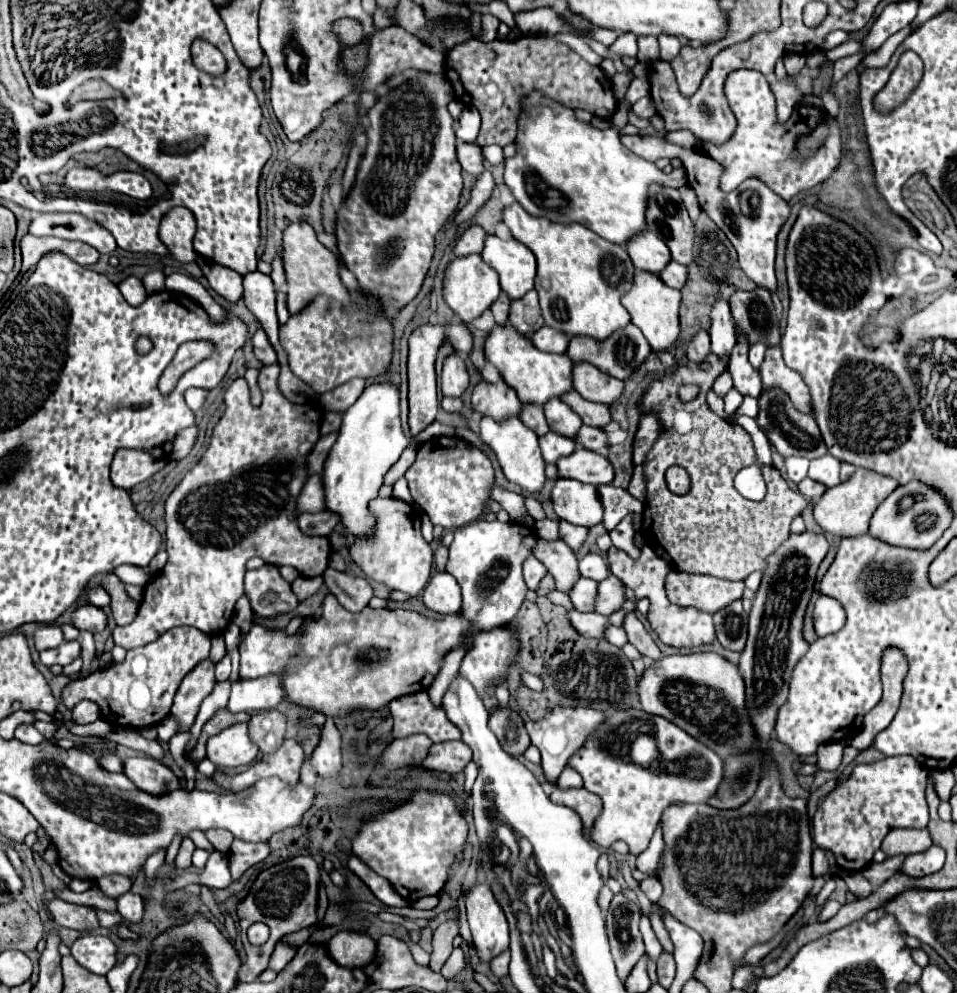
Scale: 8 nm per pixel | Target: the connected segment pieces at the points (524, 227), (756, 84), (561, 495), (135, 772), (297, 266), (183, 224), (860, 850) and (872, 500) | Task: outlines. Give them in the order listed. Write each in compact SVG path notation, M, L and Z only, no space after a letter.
M517 202L503 212L503 222L511 234L523 242L537 258L535 290L539 292L545 326L569 336L609 338L615 330L625 328L631 318L621 306L623 294L633 286L633 262L625 248L605 242L585 226L553 224L545 218L527 214Z
M735 70L725 80L725 96L735 112L737 118L737 130L731 136L731 140L723 146L703 144L707 154L723 164L725 172L721 176L721 188L725 192L735 190L745 178L759 176L771 190L775 190L785 200L793 198L797 192L813 188L815 184L827 180L841 158L841 136L839 128L833 122L831 132L819 152L809 160L797 160L793 156L795 138L799 134L805 134L805 106L799 106L793 112L793 120L789 124L781 126L775 118L775 96L761 72L755 70Z
M559 478L555 482L551 500L557 516L571 524L591 528L603 518L601 498L597 494L597 486L593 484Z
M149 756L127 758L123 760L123 764L125 764L125 776L143 792L159 796L181 788L181 780L173 774L173 770L169 770L167 766Z
M307 222L291 224L283 232L283 248L285 248L283 264L285 264L285 272L287 272L287 280L289 280L287 308L291 314L299 314L305 308L305 304L309 304L309 300L313 300L317 296L333 298L333 300L341 302L343 308L351 306L351 294L339 278L337 256L317 240L315 230Z
M171 208L163 216L159 238L167 244L175 260L193 262L197 258L197 252L193 250L193 234L195 218L187 208Z
M895 756L895 758L883 758L873 764L857 764L853 772L849 774L847 782L837 786L815 812L813 840L819 848L831 850L837 858L837 864L843 870L859 872L871 862L873 854L879 850L889 830L927 826L929 812L927 812L927 802L925 802L925 788L927 788L927 770L923 770L913 756Z
M857 468L855 474L841 482L839 486L827 488L827 492L821 496L821 500L813 508L815 522L829 534L839 536L839 538L855 538L861 534L867 534L869 528L869 518L873 516L873 510L877 504L881 504L899 484L893 478L881 476L877 472Z

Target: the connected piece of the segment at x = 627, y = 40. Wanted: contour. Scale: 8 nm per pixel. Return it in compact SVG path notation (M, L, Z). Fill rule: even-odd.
M621 34L615 44L611 44L609 48L609 54L611 56L635 56L637 54L637 36L635 34Z

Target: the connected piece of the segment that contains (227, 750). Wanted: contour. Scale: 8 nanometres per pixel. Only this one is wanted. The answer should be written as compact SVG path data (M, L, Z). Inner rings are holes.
M233 724L207 740L207 758L219 768L251 764L257 752L259 748L247 736L247 724Z

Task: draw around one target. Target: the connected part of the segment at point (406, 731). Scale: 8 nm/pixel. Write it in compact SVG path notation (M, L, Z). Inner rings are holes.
M427 690L395 698L391 702L391 714L395 724L389 738L405 738L411 736L411 732L425 734L433 742L461 738L461 730L453 728L453 722L449 722L443 706L435 706Z

